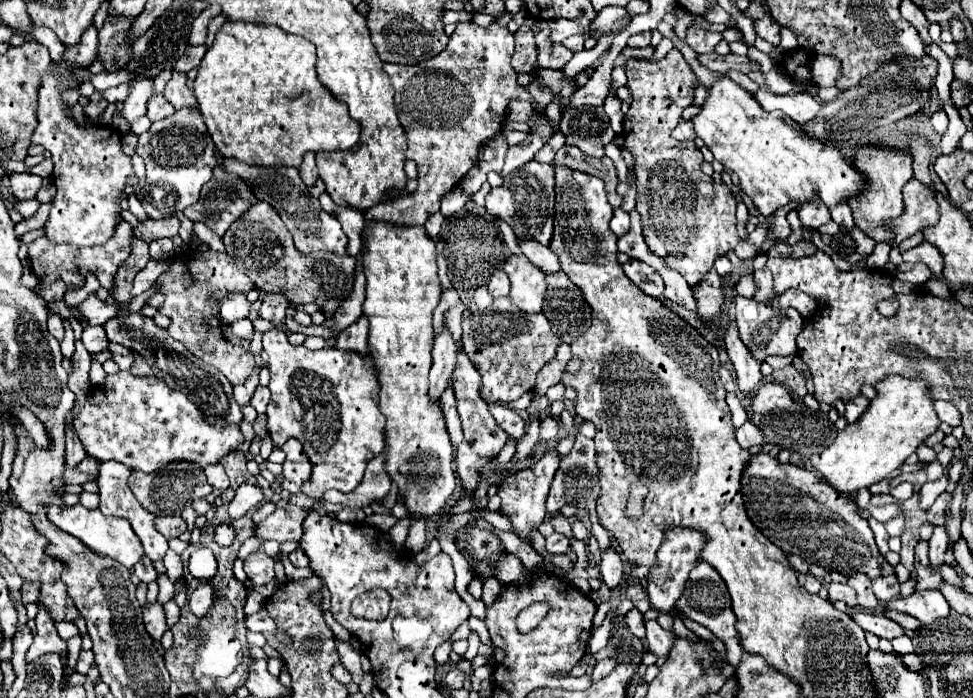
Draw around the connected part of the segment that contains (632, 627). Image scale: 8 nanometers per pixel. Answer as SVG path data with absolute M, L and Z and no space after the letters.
M631 609L627 615L625 615L625 625L629 627L629 631L635 635L635 637L639 637L639 639L643 639L645 637L645 625L643 625L643 615L639 613L639 609Z

